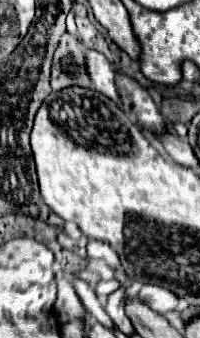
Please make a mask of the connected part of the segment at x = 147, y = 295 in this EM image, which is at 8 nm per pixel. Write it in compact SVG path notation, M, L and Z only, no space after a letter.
M151 283L142 286L141 292L139 292L139 300L143 304L147 304L149 308L153 308L155 312L159 312L159 314L167 314L167 312L175 310L177 302L179 302L177 294L173 294L167 288L161 288L161 286Z

